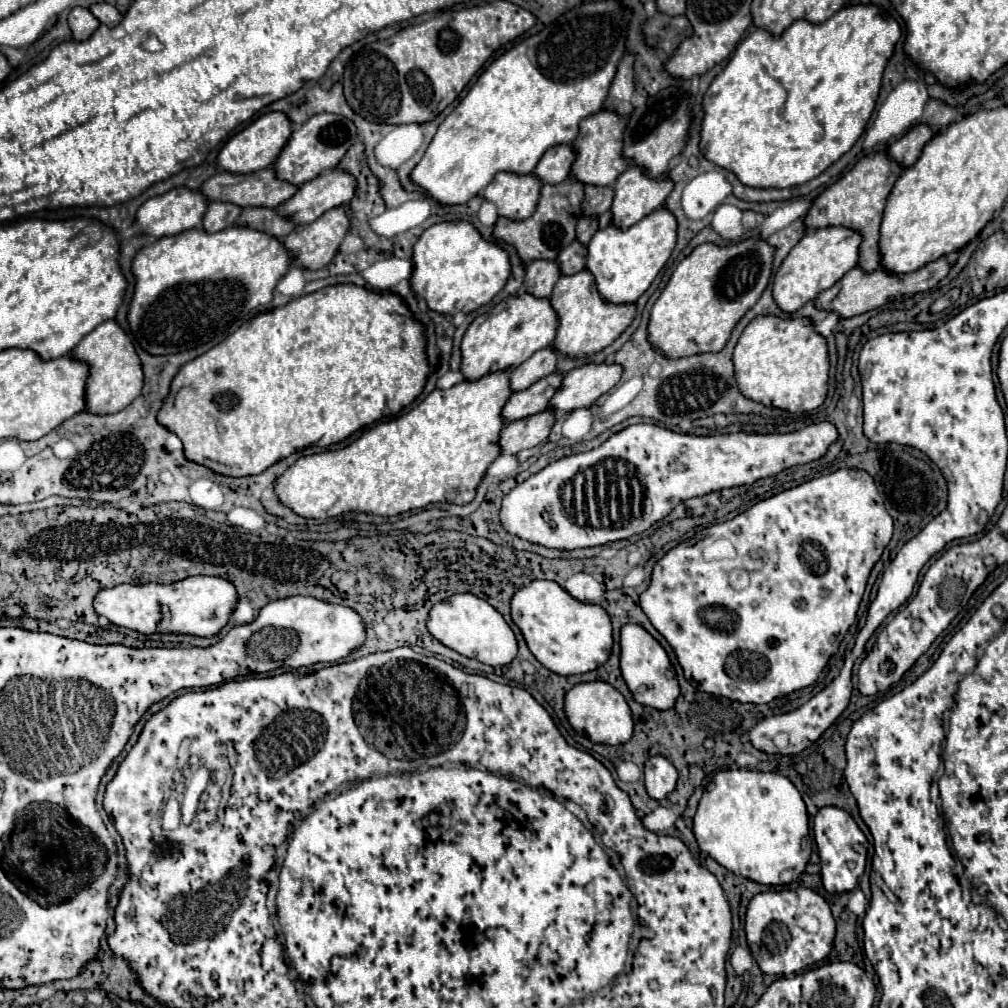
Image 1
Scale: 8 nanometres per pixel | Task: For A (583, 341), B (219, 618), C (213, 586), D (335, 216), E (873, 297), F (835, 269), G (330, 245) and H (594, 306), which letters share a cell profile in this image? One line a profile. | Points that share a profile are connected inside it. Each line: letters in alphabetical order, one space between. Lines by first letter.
A H
B C
D G
E
F

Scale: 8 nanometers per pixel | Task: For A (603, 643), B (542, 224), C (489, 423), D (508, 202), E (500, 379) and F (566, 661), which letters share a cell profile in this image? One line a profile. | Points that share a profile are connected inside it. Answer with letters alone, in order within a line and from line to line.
A F
B
C E
D

